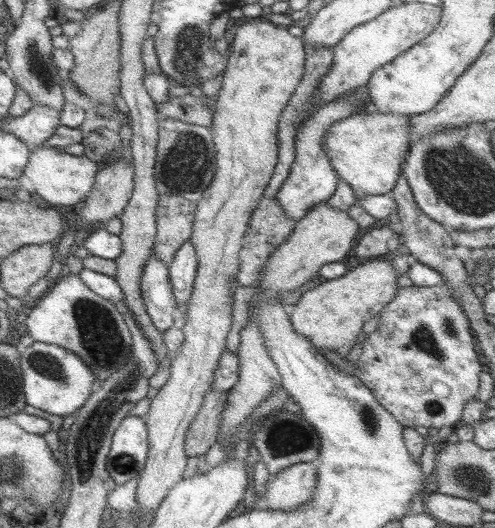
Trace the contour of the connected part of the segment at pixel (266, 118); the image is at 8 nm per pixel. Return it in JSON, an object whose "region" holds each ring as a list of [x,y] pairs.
{"region":[[[260,19],[243,24],[236,30],[230,43],[228,62],[224,70],[220,91],[214,101],[212,113],[212,138],[216,144],[214,179],[204,190],[202,199],[195,202],[192,234],[189,238],[198,256],[197,274],[193,292],[187,303],[183,328],[183,344],[170,361],[170,375],[160,392],[150,401],[149,412],[142,418],[149,437],[148,456],[139,472],[136,487],[136,504],[142,512],[152,512],[166,498],[174,484],[183,479],[189,457],[185,452],[188,428],[200,411],[206,393],[211,388],[214,371],[226,351],[226,341],[233,318],[233,281],[239,272],[242,240],[249,227],[252,211],[263,197],[277,162],[276,136],[281,112],[286,108],[292,93],[304,75],[306,51],[302,38],[293,36],[286,26]]]}

